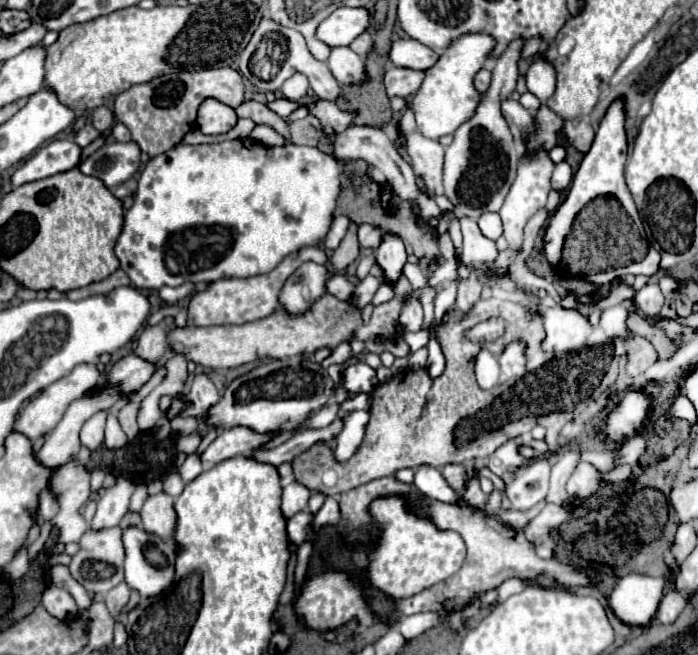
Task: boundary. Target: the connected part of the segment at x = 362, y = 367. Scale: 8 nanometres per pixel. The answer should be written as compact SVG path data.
M365 362L349 364L341 378L343 378L343 386L349 392L371 392L379 384L375 370Z

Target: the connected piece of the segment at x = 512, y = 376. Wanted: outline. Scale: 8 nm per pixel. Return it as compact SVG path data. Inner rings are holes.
M513 342L505 348L505 352L500 355L499 362L503 377L507 381L500 383L500 388L510 388L520 380L526 373L525 344L523 342Z

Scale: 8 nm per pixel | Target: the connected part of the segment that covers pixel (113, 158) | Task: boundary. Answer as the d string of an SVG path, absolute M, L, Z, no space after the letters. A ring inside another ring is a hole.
M105 142L97 152L87 156L79 170L87 176L97 176L107 188L119 186L141 166L141 148L137 142Z

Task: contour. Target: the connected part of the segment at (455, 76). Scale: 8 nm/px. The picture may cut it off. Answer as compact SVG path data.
M469 34L459 36L445 52L441 52L439 62L425 70L425 80L419 92L413 96L411 108L415 112L417 128L425 138L441 138L455 132L465 120L469 120L477 108L479 92L473 86L473 76L483 68L485 56L493 50L495 40L487 34Z

